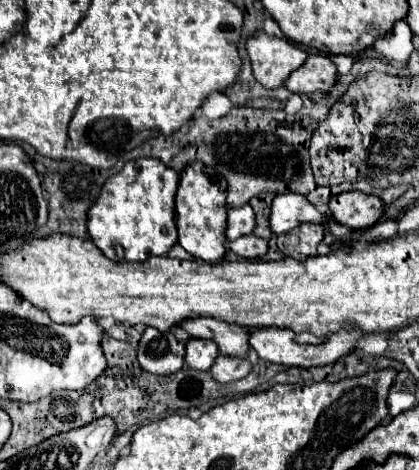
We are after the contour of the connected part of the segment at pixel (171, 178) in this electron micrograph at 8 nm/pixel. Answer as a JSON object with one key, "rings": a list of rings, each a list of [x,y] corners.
{"rings":[[[137,158],[127,162],[119,174],[105,180],[101,194],[87,212],[87,232],[93,244],[113,262],[143,262],[151,254],[167,254],[177,242],[177,230],[173,230],[175,190],[177,172],[159,162],[159,158]]]}

